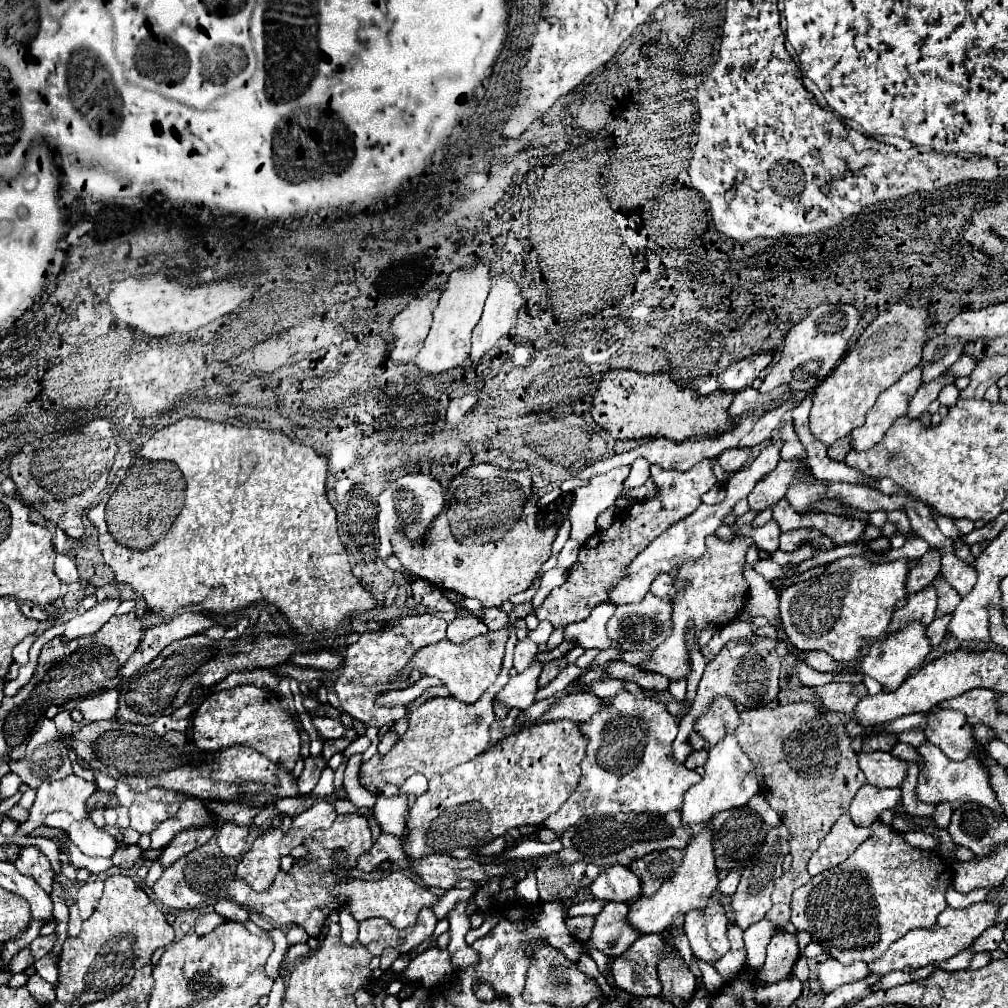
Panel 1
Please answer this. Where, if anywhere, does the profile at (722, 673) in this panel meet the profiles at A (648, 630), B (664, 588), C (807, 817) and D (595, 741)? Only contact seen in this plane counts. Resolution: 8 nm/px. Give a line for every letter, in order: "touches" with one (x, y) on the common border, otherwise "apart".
A: apart
B: apart
C: touches (752, 707)
D: touches (673, 742)

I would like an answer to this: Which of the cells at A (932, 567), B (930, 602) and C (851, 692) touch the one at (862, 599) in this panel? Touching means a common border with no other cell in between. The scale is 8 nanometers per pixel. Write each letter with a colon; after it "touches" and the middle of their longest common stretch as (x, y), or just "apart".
A: touches (906, 582)
B: touches (890, 621)
C: apart

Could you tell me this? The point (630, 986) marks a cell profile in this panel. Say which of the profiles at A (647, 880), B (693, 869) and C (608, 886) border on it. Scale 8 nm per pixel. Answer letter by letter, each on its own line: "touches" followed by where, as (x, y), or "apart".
A: apart
B: touches (650, 933)
C: apart

